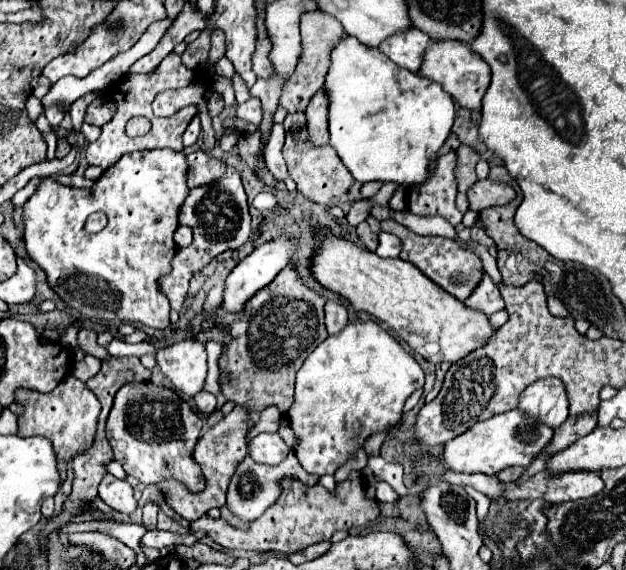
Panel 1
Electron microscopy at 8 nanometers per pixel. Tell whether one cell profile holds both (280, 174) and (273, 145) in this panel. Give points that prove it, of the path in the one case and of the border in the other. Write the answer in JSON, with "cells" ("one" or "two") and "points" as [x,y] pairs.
{"cells":"one","points":[[272,160]]}

